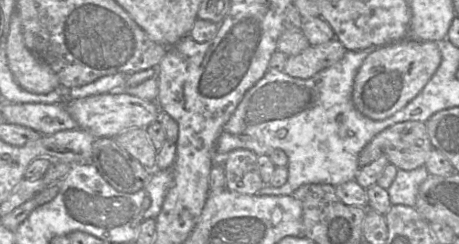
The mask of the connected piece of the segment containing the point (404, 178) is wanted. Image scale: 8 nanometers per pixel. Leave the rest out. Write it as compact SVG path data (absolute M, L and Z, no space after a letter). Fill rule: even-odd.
M425 166L411 171L398 169L393 183L387 189L392 205L415 207L419 187L429 174Z

